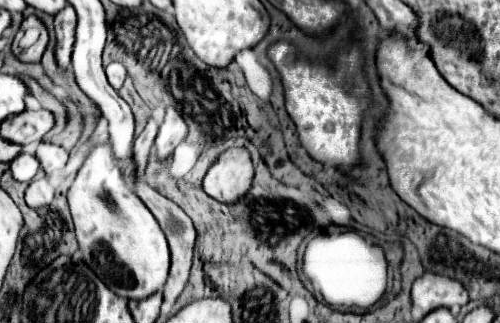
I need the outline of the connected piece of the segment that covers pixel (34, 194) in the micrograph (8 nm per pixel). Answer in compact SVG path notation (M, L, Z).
M46 178L34 180L34 182L30 182L30 186L24 192L24 200L34 210L42 208L42 206L48 206L54 200L54 188L48 184Z

